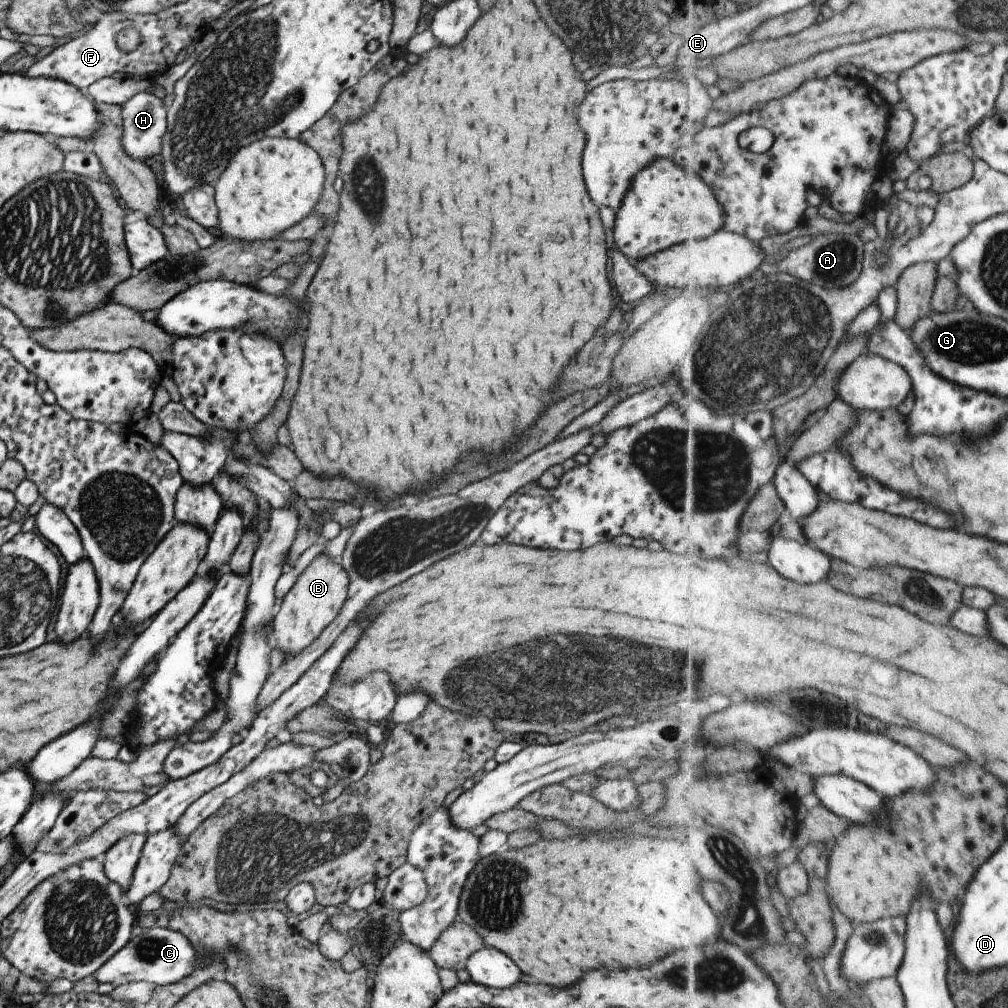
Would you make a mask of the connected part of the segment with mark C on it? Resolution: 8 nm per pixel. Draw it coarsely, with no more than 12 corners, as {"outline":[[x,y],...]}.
{"outline":[[154,926],[93,972],[99,984],[167,985],[195,971],[182,933]]}

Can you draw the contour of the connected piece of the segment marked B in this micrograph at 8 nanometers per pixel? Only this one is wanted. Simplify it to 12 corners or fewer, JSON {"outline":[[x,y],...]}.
{"outline":[[317,555],[274,614],[273,646],[301,653],[338,616],[349,576]]}

